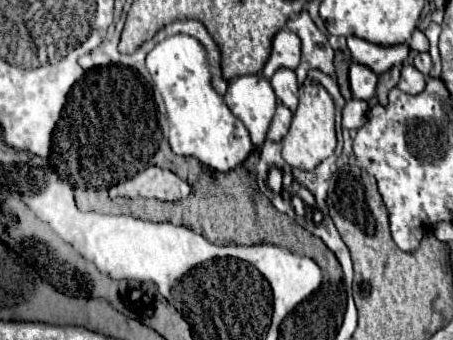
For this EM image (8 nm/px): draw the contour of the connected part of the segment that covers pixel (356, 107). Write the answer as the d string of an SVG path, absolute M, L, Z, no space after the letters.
M349 100L343 108L343 126L345 128L361 128L365 124L365 118L367 118L367 102L365 100Z

